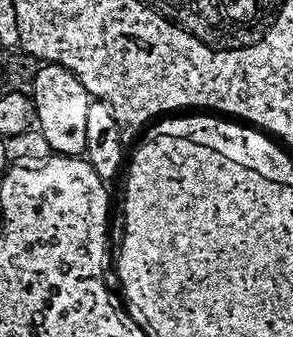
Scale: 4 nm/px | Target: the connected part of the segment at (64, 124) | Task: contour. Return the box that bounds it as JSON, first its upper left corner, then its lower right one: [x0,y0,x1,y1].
[35,64,92,157]

